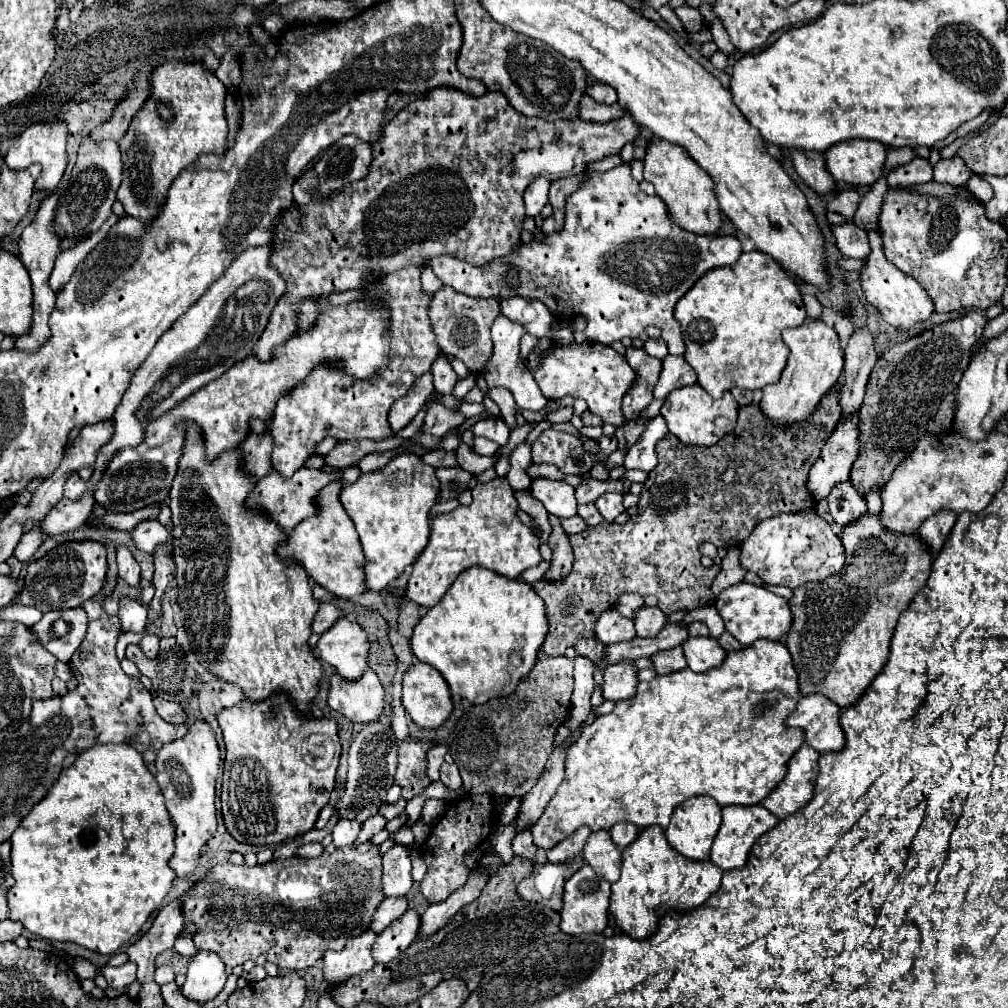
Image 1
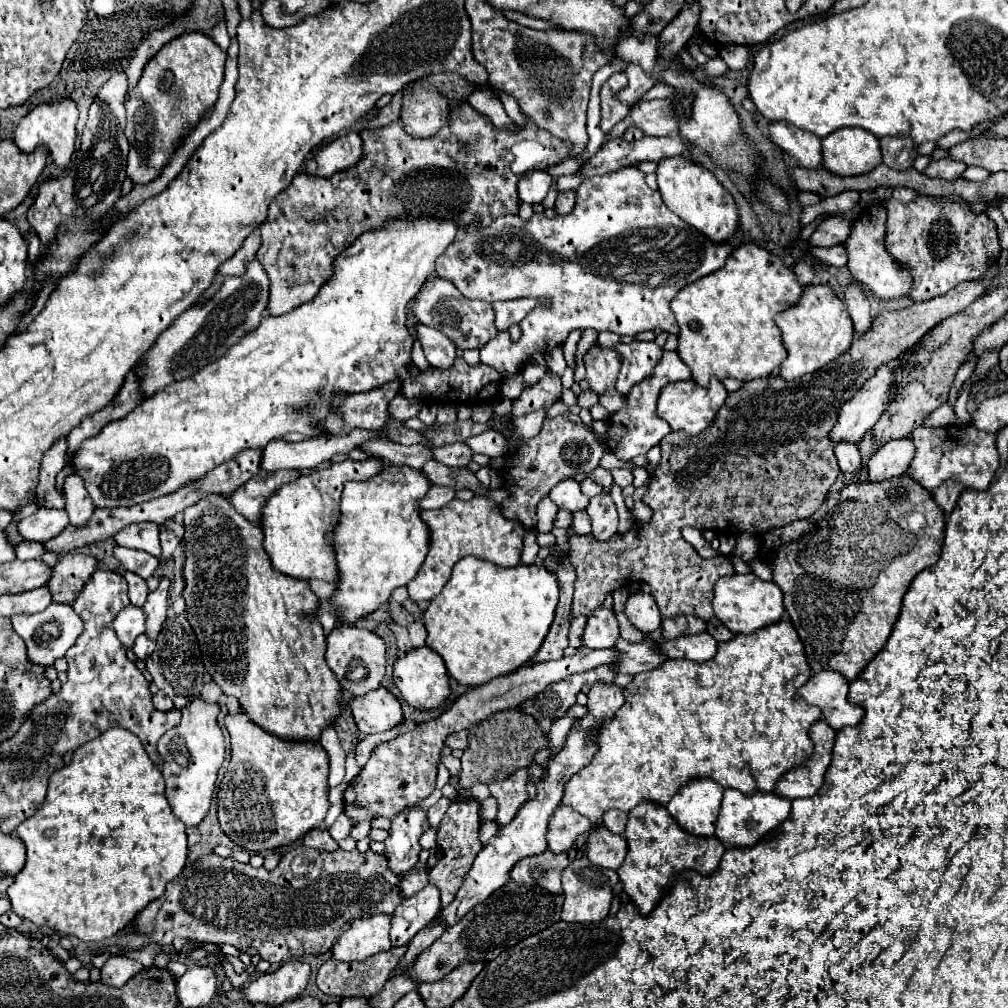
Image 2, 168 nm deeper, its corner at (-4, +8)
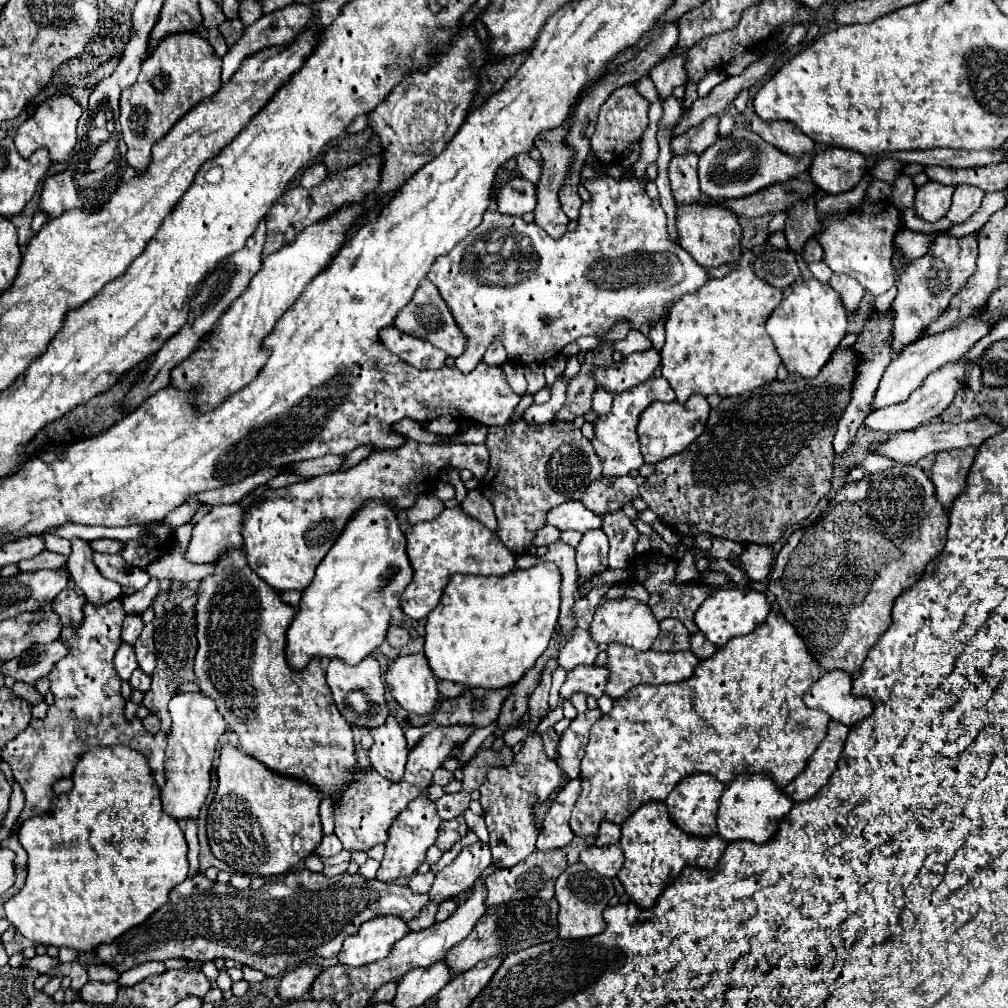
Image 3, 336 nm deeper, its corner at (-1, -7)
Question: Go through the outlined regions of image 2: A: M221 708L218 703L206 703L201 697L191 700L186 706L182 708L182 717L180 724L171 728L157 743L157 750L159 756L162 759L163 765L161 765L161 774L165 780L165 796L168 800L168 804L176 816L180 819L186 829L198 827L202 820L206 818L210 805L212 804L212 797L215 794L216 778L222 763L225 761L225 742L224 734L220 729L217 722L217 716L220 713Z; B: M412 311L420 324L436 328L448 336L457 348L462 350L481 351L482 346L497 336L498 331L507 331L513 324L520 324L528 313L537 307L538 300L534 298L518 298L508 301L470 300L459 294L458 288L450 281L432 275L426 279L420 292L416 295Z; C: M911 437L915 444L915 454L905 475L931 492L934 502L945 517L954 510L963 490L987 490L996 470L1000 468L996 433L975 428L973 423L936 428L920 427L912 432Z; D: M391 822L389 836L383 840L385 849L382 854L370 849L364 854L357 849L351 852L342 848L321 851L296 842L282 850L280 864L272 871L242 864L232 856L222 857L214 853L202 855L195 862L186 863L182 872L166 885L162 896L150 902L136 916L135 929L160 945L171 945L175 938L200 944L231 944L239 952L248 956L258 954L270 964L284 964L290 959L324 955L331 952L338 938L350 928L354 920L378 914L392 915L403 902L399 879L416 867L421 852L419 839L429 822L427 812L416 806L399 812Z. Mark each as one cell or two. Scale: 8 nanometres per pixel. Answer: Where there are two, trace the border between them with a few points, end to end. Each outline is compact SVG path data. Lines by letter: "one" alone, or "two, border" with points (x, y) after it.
A: one
B: two, border (491, 302), (494, 326), (498, 330)
C: two, border (965, 488), (960, 483), (948, 479), (938, 485), (932, 493)
D: two, border (383, 853), (387, 866), (399, 877)

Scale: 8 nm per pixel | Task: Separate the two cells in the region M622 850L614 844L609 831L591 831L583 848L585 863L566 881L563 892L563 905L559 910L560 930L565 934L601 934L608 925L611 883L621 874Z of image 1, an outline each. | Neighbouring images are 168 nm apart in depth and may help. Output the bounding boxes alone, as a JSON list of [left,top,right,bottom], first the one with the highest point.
[[583,831,622,883],[559,863,611,935]]

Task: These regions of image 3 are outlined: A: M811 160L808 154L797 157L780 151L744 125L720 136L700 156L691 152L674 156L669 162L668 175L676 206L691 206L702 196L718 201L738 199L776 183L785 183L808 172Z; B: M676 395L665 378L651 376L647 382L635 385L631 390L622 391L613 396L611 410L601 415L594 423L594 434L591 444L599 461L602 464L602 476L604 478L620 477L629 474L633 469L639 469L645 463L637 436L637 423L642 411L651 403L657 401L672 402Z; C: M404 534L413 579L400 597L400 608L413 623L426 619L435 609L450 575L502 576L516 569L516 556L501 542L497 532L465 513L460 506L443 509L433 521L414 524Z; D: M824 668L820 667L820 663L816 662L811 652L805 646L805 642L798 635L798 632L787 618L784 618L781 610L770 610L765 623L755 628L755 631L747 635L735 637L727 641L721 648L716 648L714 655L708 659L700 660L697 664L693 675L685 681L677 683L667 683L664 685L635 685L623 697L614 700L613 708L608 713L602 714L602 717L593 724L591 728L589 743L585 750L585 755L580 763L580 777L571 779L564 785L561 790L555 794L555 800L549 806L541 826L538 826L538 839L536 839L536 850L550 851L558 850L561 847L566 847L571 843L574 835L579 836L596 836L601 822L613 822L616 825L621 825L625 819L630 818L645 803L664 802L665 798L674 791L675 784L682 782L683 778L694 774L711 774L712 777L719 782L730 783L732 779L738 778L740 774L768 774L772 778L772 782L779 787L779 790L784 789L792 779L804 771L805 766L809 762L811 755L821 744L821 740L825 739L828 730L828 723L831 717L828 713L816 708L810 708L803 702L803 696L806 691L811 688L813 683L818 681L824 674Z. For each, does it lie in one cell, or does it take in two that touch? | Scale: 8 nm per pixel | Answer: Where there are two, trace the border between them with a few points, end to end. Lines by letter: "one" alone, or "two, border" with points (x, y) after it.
A: two, border (700, 156), (697, 160), (697, 177), (699, 190), (702, 195)
B: one
C: one
D: two, border (580, 777), (580, 793), (574, 802), (569, 818), (569, 825), (574, 834)

